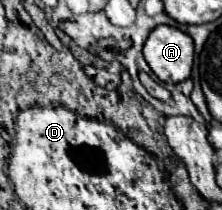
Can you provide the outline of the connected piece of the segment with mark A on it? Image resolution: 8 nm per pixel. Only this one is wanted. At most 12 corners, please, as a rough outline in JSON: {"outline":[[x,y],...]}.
{"outline":[[156,26],[144,58],[158,80],[190,78],[194,42]]}

